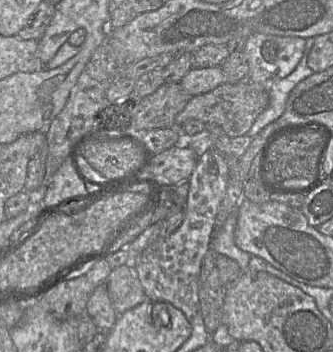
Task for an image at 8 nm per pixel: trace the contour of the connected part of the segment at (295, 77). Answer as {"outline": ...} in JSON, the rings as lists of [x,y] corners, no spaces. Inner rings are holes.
{"outline":[[[316,37],[306,39],[303,56],[294,71],[272,85],[269,90],[269,104],[255,119],[252,127],[247,132],[248,137],[254,138],[267,125],[277,120],[283,114],[286,101],[294,87],[314,73],[309,68],[307,59],[315,39]]]}

